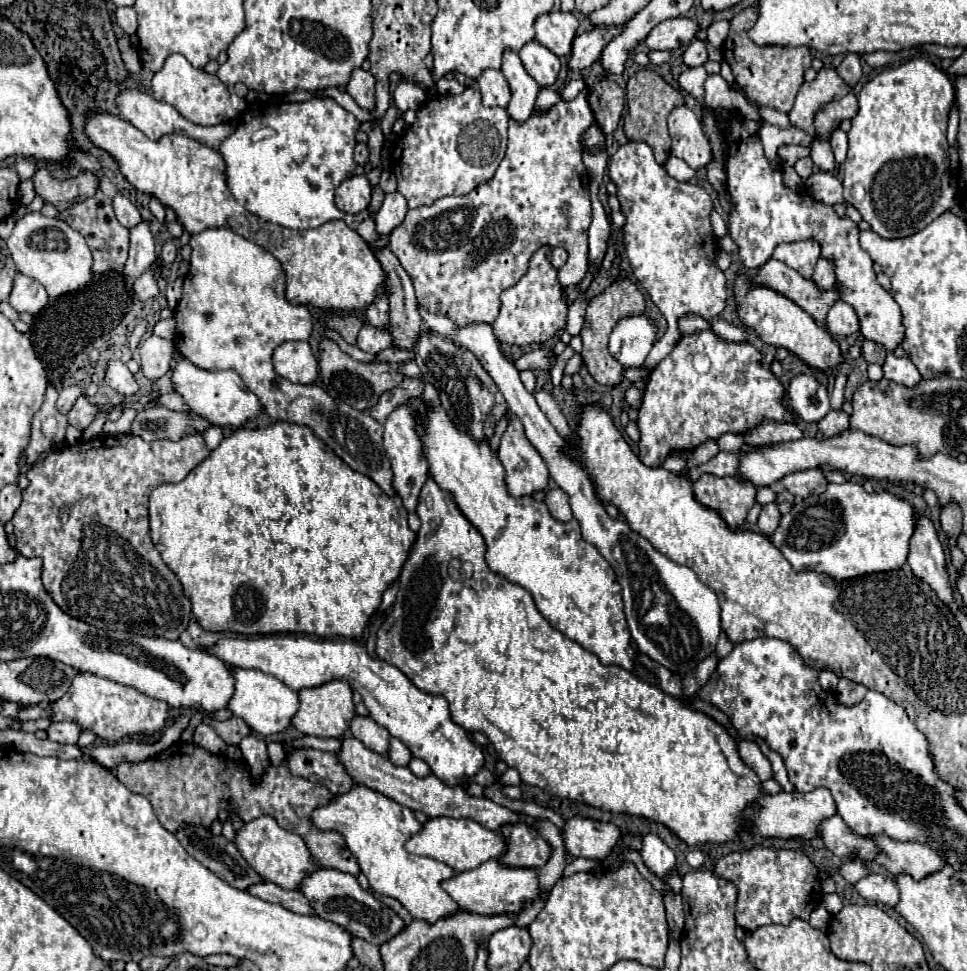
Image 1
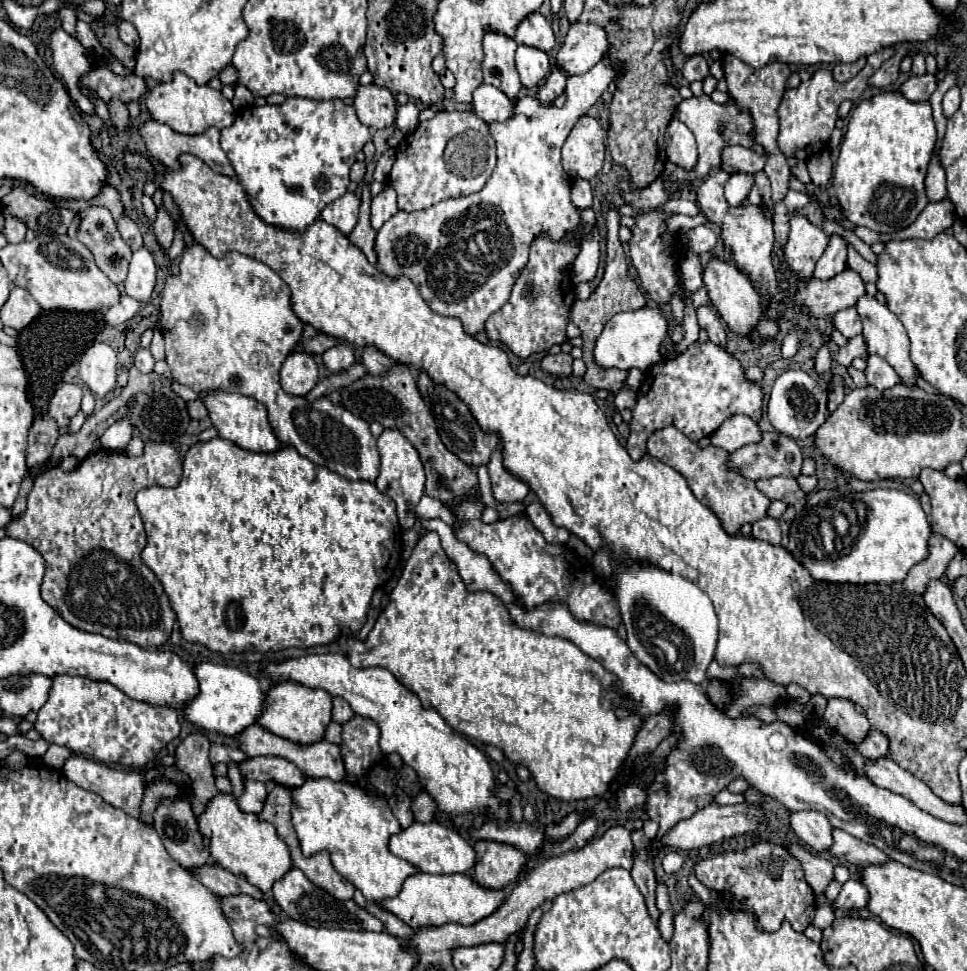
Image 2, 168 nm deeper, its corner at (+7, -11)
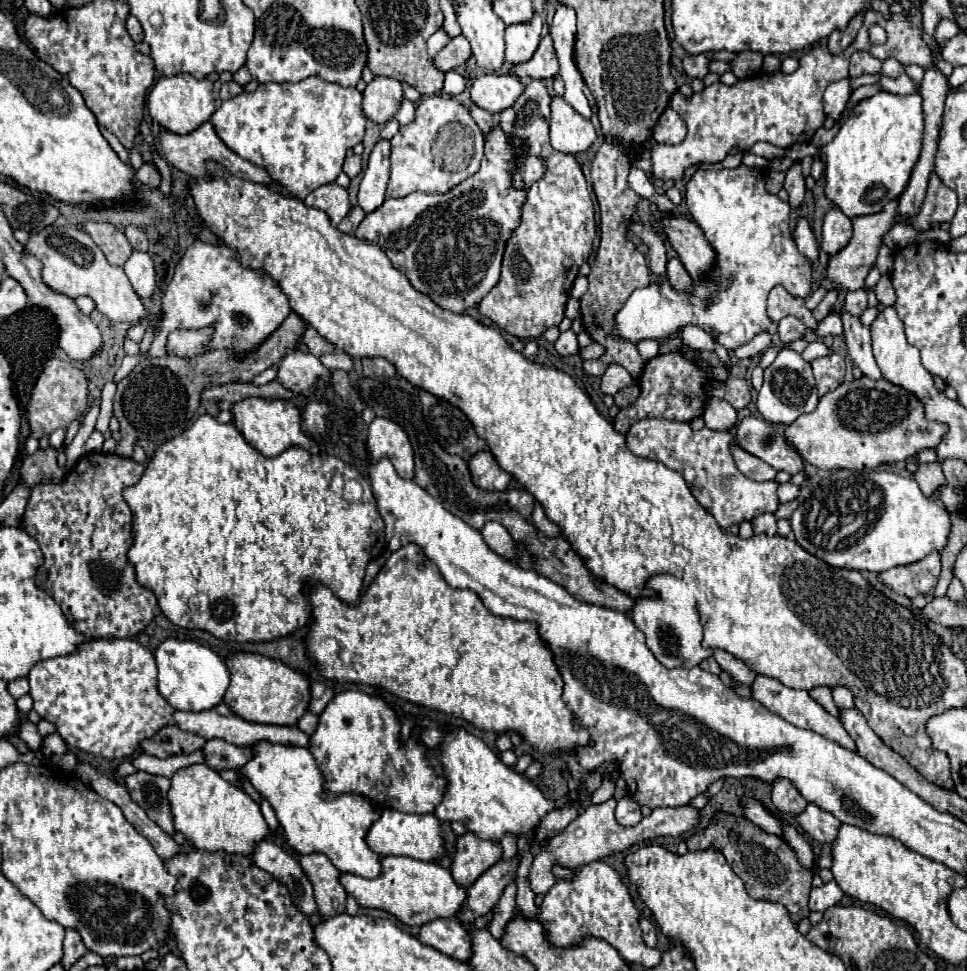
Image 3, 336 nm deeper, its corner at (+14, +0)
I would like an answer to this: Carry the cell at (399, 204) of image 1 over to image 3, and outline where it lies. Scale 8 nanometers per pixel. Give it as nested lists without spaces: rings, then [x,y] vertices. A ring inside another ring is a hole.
[[[378,141],[368,159],[368,167],[364,171],[364,177],[360,181],[360,191],[358,191],[358,205],[364,209],[364,213],[372,213],[384,203],[384,195],[390,179],[388,157],[390,157],[390,143]]]

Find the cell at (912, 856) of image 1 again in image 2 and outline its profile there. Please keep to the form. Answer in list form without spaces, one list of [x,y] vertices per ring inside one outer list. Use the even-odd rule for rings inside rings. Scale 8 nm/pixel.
[[[833,828],[833,844],[829,848],[829,854],[835,856],[837,860],[847,860],[855,866],[869,866],[869,864],[885,864],[891,858],[883,854],[879,848],[865,844],[863,840],[857,840],[855,836]]]

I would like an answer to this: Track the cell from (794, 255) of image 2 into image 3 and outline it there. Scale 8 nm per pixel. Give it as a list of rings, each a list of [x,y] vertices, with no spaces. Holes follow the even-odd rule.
[[[800,163],[792,165],[788,171],[786,171],[786,181],[784,181],[784,189],[788,191],[790,199],[790,207],[792,209],[798,209],[804,201],[804,193],[806,193],[806,185],[804,185],[804,177],[802,177],[802,169],[800,169]]]

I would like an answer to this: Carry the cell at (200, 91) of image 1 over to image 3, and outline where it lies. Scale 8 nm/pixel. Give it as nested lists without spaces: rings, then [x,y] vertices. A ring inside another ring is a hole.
[[[178,73],[174,77],[160,77],[150,89],[146,99],[146,107],[152,119],[158,121],[164,129],[172,133],[182,133],[182,135],[194,131],[198,125],[208,121],[220,105],[222,105],[222,99],[220,99],[220,93],[214,89],[212,81],[194,79],[188,73]]]

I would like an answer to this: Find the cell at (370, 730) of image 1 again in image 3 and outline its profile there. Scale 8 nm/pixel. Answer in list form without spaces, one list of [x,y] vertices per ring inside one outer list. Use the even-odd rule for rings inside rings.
[[[310,711],[302,717],[302,721],[298,721],[298,729],[302,729],[308,735],[312,735],[316,731],[316,727],[318,727],[318,717],[314,713],[310,713]]]

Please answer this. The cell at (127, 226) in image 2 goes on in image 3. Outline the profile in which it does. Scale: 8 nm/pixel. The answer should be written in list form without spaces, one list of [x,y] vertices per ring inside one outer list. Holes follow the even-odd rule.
[[[126,225],[124,227],[124,233],[126,233],[126,237],[128,237],[128,241],[130,241],[130,245],[134,249],[142,249],[142,251],[148,249],[148,239],[146,239],[146,235],[144,235],[144,231],[140,227]]]

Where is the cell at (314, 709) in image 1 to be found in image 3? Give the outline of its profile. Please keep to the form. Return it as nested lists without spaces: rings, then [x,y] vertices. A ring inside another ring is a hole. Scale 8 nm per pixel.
[[[236,653],[234,657],[226,659],[226,665],[230,665],[232,681],[226,691],[224,703],[238,717],[252,721],[252,723],[292,727],[308,711],[310,683],[300,673],[286,667],[282,661],[268,659],[256,653]]]

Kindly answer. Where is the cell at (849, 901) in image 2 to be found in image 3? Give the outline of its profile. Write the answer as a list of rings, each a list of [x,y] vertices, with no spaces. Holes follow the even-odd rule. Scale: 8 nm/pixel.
[[[836,881],[824,883],[822,887],[812,889],[812,893],[810,893],[810,909],[824,913],[828,907],[836,905],[842,899],[842,895],[844,895],[844,891],[838,887]]]

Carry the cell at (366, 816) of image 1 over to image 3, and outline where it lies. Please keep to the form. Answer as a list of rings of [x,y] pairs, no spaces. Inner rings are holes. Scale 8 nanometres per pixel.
[[[260,741],[252,749],[254,749],[254,759],[250,763],[246,763],[240,769],[240,773],[254,785],[254,789],[260,795],[264,795],[268,799],[268,803],[276,811],[276,817],[278,817],[280,825],[284,827],[284,835],[288,839],[288,845],[294,851],[298,851],[300,855],[308,855],[308,853],[314,853],[314,851],[324,853],[340,873],[352,873],[352,875],[368,877],[368,879],[374,879],[382,873],[382,857],[378,853],[374,853],[366,843],[368,829],[382,815],[382,809],[378,805],[374,805],[368,797],[364,797],[360,793],[354,793],[354,791],[336,795],[332,799],[324,797],[324,775],[318,769],[318,763],[314,761],[314,757],[308,749],[272,745],[272,743],[266,743],[266,741]]]

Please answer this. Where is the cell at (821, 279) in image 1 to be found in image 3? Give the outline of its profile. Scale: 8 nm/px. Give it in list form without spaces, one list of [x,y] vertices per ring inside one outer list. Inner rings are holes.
[[[836,207],[832,211],[828,211],[824,217],[824,225],[822,225],[820,249],[826,255],[835,255],[849,243],[850,237],[852,237],[850,219]]]

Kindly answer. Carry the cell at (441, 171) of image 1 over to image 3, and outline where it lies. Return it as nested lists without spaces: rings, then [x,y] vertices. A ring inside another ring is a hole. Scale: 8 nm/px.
[[[424,97],[412,123],[402,125],[390,141],[390,183],[386,197],[406,197],[414,191],[446,193],[480,169],[484,135],[468,109],[454,97]]]

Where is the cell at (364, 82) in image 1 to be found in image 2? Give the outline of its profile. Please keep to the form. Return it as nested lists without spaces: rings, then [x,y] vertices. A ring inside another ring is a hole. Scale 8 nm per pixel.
[[[359,86],[355,96],[355,110],[367,128],[387,128],[393,126],[397,114],[397,100],[395,96],[381,86]]]

